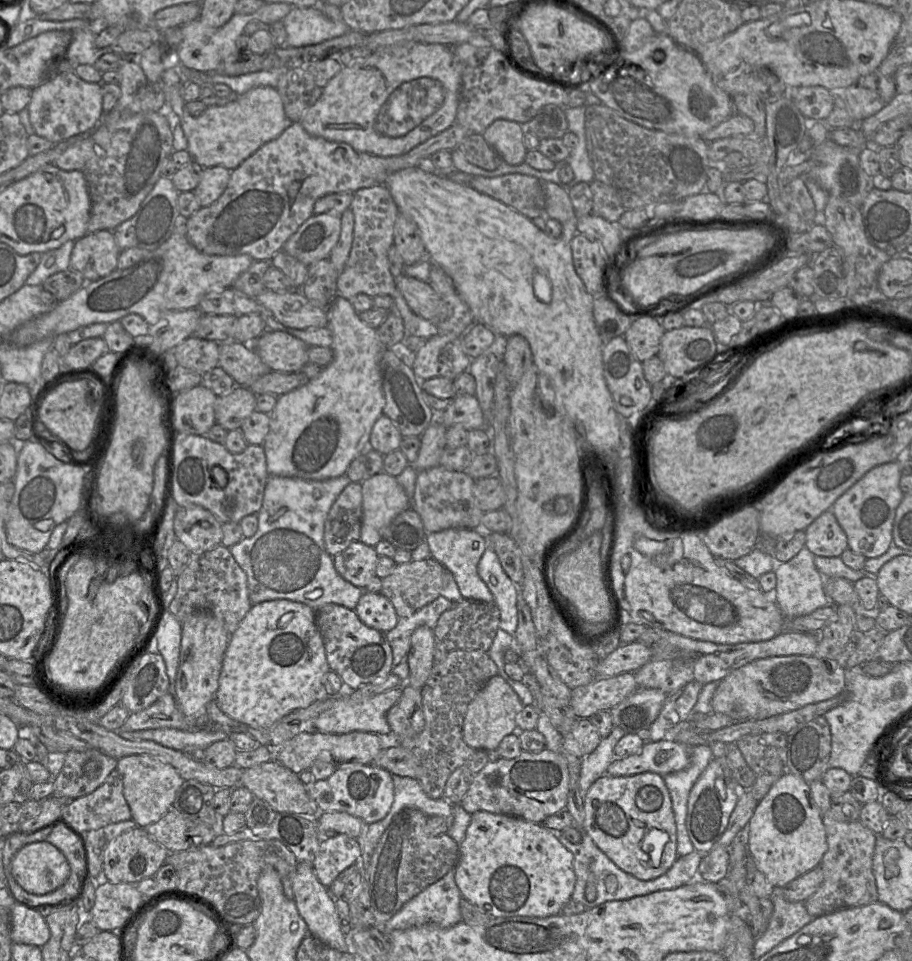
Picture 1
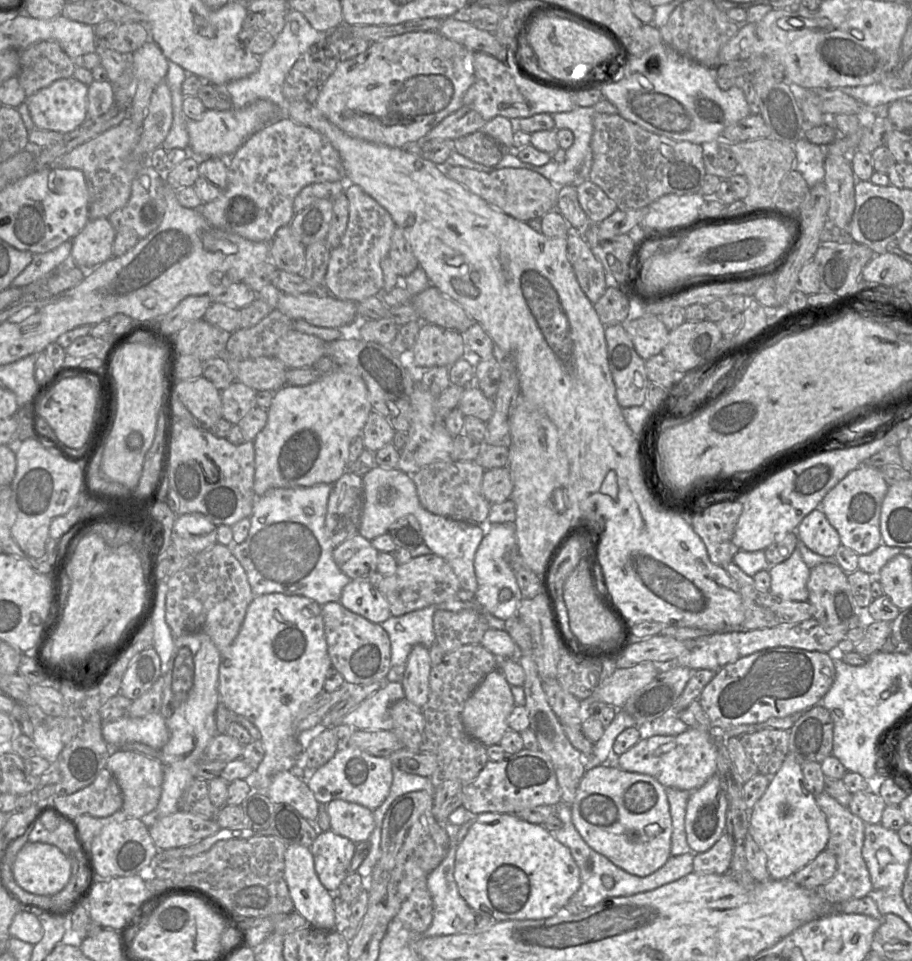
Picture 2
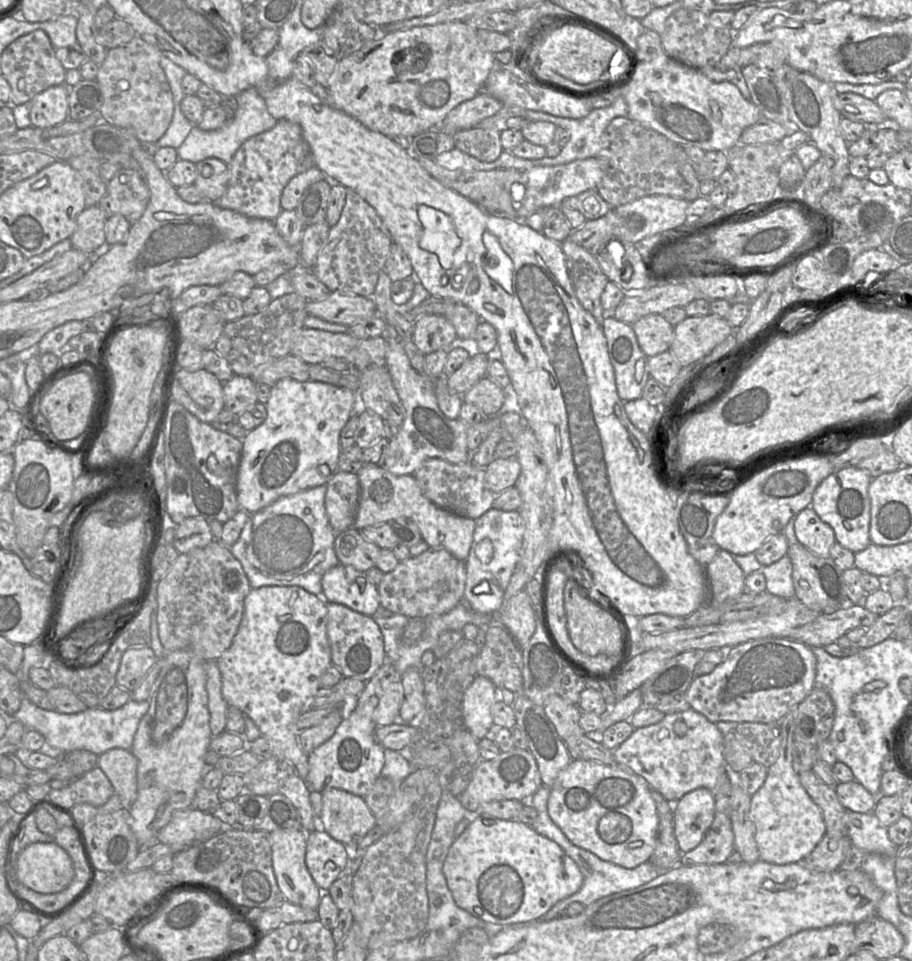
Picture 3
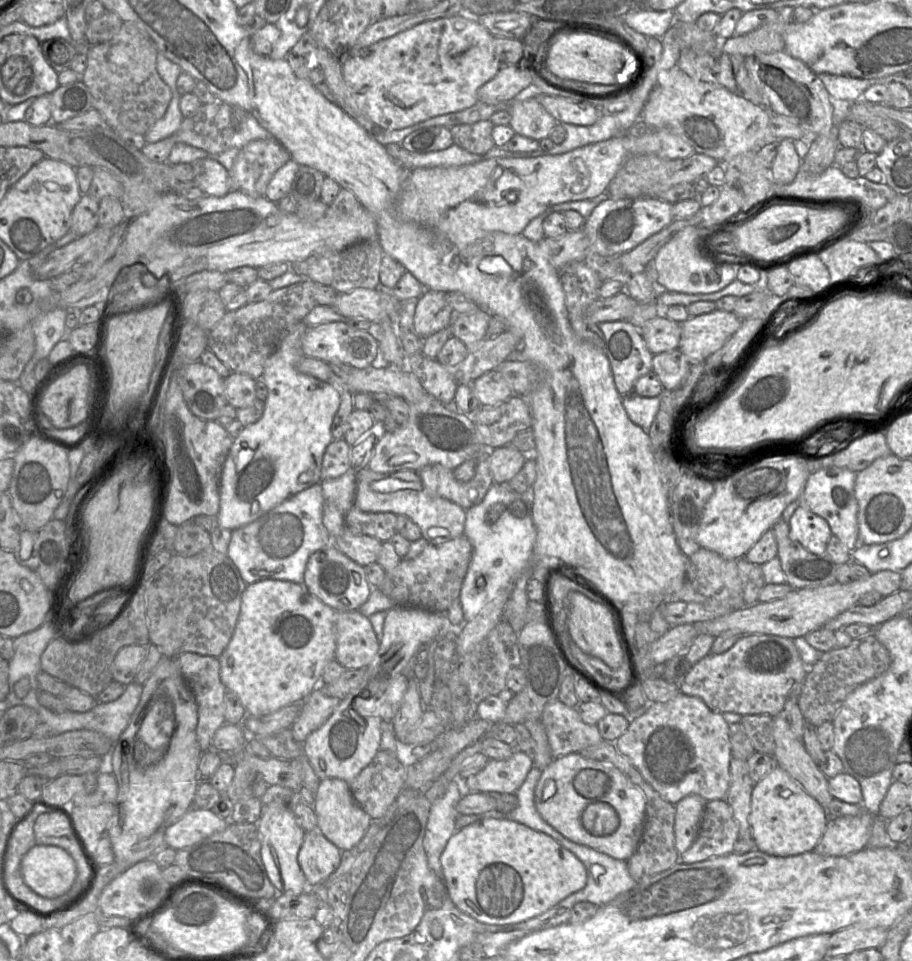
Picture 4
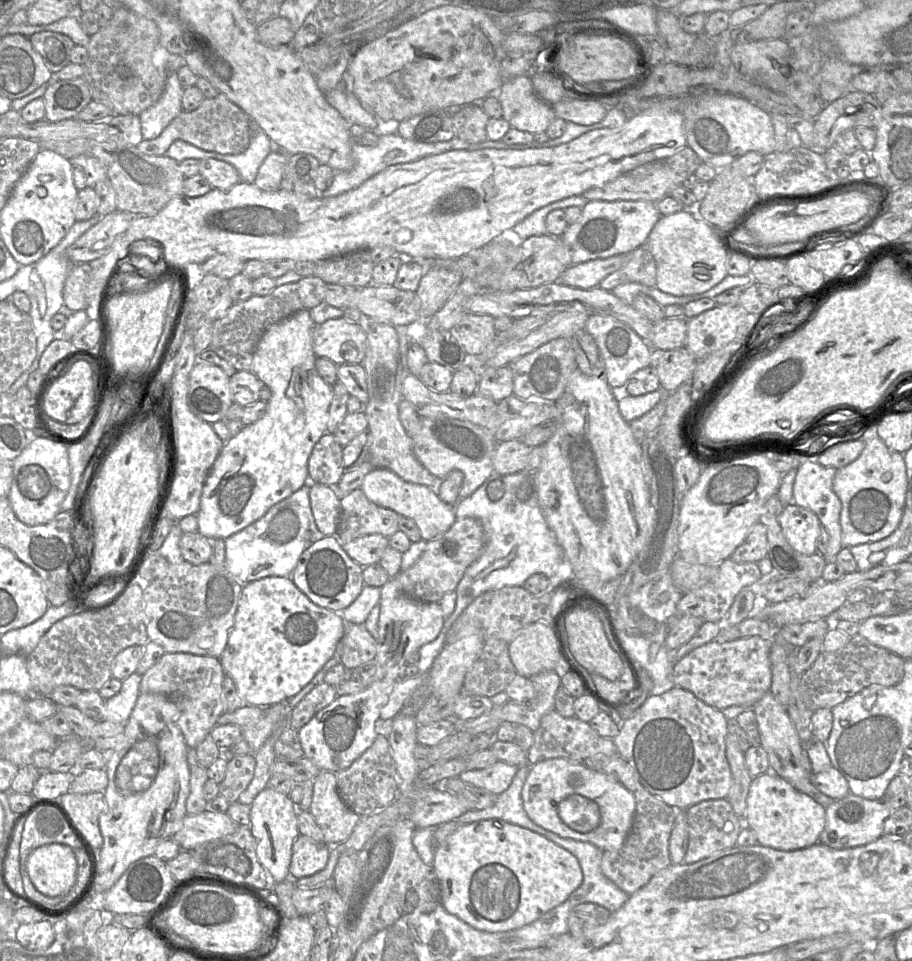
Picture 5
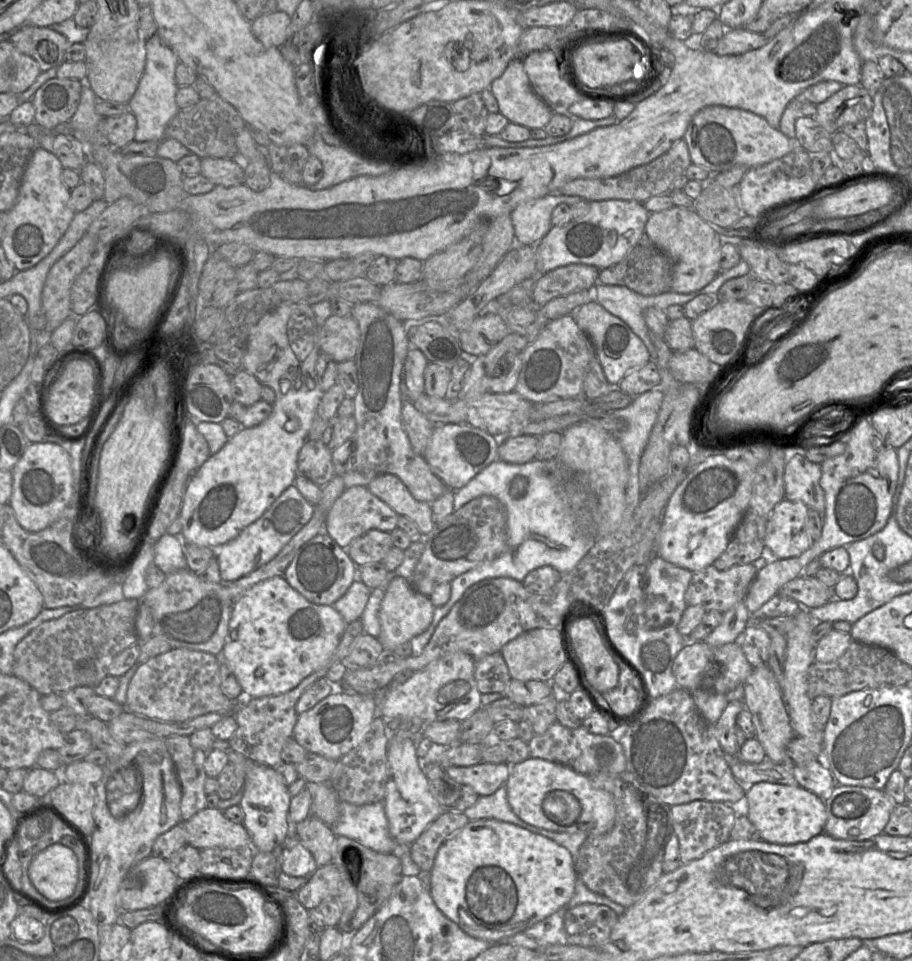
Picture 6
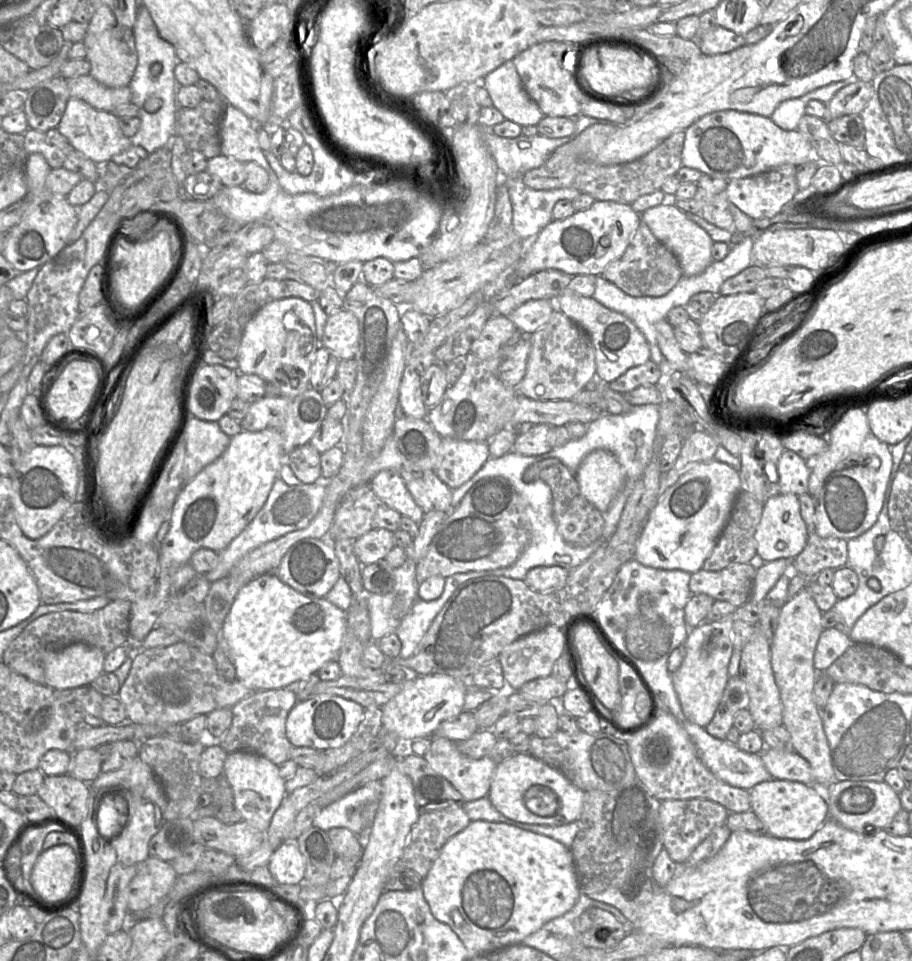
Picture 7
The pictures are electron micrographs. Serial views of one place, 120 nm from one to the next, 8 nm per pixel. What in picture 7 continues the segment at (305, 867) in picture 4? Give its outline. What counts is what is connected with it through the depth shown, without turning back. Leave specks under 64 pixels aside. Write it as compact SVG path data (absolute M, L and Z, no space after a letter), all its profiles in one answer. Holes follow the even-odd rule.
M297 840L282 842L271 855L267 866L279 884L303 883L305 861Z

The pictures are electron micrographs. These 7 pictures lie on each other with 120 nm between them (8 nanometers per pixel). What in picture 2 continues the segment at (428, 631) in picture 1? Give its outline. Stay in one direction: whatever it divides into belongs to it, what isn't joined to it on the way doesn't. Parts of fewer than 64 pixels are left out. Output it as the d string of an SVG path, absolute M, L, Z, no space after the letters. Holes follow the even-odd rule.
M421 644L413 646L405 663L401 685L404 698L422 708L428 699L431 661L429 649Z

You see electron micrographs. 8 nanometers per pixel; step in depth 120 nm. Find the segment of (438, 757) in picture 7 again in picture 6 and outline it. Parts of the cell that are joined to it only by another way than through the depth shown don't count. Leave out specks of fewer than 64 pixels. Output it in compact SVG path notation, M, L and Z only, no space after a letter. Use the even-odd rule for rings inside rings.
M481 762L474 766L451 766L445 769L456 782L471 787L479 796L489 796L505 785L511 765Z

